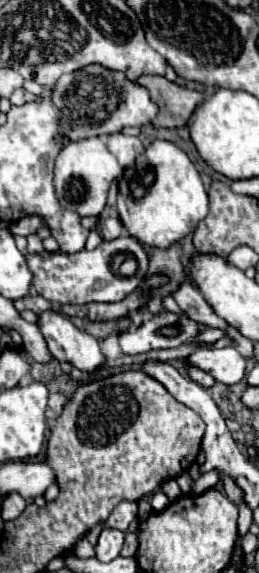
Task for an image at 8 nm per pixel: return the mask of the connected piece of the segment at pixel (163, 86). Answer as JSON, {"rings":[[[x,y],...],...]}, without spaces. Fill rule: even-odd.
{"rings":[[[141,76],[139,80],[135,80],[135,84],[149,88],[149,92],[159,92],[157,104],[161,112],[155,126],[163,128],[181,128],[183,124],[187,124],[189,116],[203,100],[203,94],[181,88],[161,76]]]}

